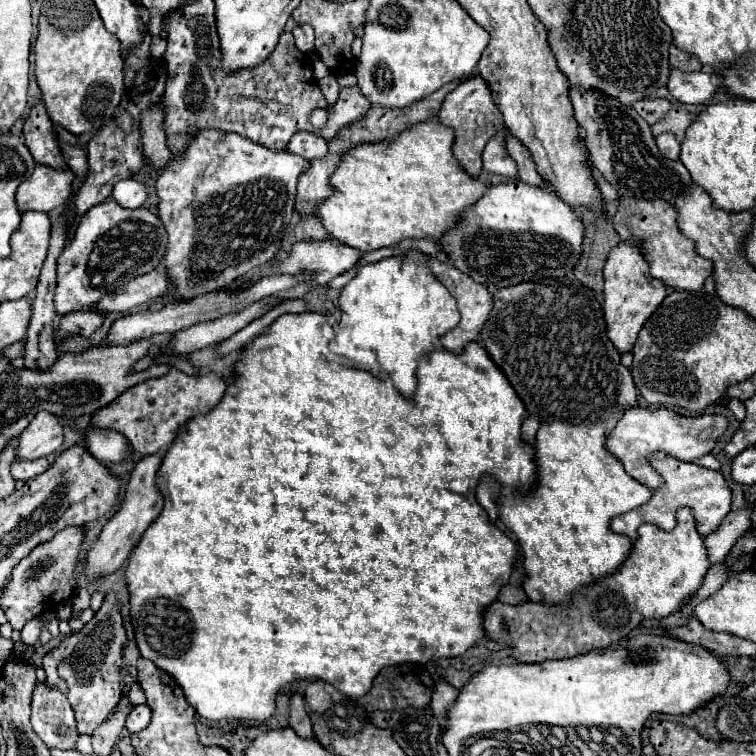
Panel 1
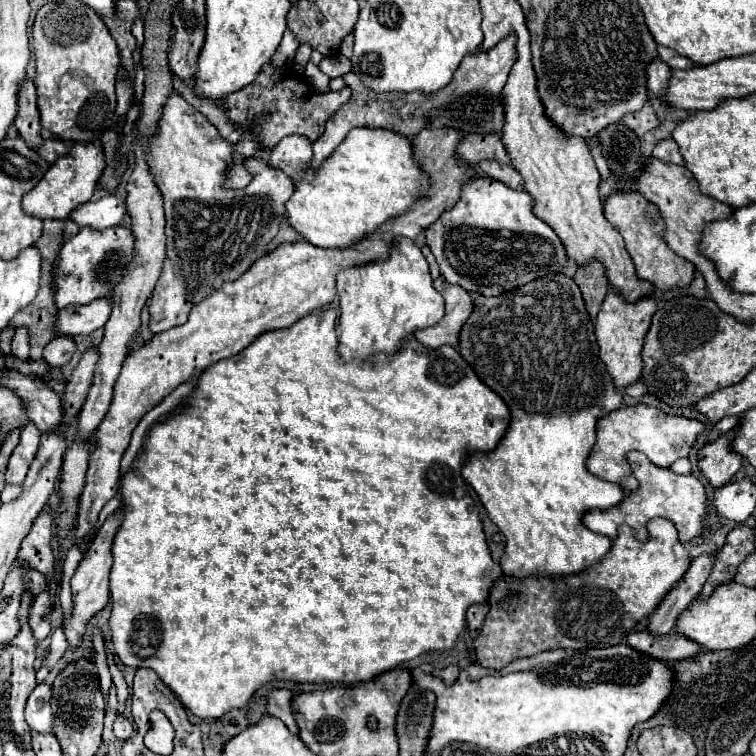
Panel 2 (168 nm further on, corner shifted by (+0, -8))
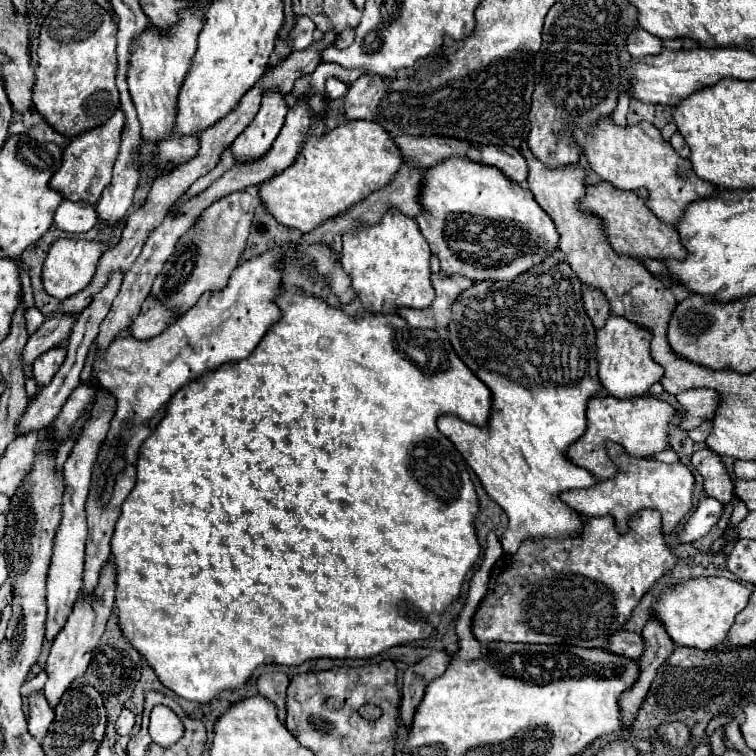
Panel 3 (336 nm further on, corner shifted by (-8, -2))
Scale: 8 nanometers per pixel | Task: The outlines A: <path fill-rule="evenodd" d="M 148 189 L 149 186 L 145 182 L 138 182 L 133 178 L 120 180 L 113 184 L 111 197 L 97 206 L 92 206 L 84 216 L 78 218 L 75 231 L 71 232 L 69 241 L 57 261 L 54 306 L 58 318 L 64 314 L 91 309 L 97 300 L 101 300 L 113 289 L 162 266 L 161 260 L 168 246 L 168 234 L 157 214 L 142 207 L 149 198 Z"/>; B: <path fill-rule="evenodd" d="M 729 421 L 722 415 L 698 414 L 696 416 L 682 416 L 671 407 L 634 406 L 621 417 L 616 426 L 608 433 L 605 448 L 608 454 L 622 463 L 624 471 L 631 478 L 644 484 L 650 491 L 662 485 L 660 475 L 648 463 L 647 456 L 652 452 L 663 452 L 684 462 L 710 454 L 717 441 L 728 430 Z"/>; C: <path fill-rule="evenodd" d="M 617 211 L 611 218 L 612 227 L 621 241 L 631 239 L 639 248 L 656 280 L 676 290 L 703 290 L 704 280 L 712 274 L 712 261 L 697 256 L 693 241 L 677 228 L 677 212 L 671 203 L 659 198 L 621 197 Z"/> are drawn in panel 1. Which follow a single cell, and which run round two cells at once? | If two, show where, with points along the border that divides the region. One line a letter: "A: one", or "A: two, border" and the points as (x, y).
A: two, border (110, 198), (122, 207), (141, 207)
B: one
C: one

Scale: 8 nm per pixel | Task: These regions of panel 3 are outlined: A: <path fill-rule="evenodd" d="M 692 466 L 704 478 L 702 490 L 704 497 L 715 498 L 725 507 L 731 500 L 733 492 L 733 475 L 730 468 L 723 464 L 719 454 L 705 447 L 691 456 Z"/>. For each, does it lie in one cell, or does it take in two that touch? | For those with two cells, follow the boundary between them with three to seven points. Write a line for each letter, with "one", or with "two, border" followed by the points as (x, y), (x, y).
A: one

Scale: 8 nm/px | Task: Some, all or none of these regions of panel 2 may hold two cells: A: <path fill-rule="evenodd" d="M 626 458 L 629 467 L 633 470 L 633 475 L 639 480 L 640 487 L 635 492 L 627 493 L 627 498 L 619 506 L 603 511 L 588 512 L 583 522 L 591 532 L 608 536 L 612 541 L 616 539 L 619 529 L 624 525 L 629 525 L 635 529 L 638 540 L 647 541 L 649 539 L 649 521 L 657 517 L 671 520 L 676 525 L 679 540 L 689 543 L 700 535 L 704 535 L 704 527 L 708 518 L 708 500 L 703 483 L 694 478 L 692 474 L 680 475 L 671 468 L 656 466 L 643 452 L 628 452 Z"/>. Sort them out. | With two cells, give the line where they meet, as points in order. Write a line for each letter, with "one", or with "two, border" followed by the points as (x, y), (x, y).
A: one

